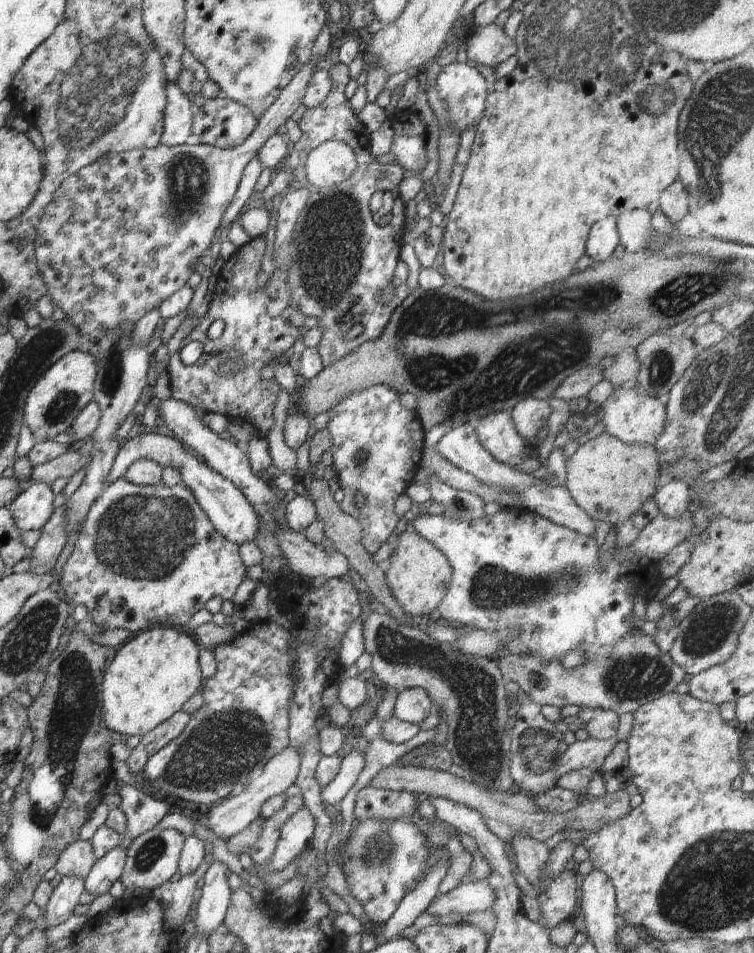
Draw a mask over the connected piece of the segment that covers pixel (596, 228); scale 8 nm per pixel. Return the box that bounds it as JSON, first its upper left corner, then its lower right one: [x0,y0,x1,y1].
[585,215,621,262]

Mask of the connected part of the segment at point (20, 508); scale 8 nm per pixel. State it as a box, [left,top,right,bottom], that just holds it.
[7,483,54,532]

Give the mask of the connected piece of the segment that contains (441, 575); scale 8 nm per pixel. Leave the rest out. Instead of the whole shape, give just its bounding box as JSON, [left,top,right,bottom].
[383,527,453,621]

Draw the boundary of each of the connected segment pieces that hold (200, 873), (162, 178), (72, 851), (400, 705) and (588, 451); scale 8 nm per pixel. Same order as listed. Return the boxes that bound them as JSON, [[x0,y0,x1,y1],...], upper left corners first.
[[148,852,214,930],[32,62,318,342],[55,838,96,881],[393,687,436,723],[565,432,661,527]]

